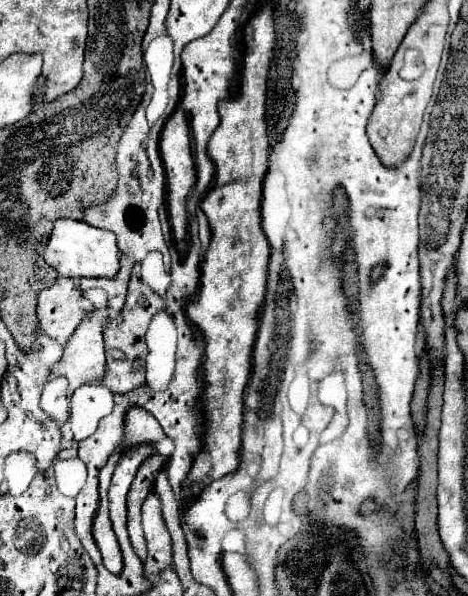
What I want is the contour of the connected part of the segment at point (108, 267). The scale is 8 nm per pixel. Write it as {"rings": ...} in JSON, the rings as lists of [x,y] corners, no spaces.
{"rings":[[[61,218],[55,222],[49,234],[49,242],[43,250],[43,260],[51,268],[55,268],[57,274],[69,278],[87,278],[87,276],[111,278],[119,270],[119,252],[117,252],[115,234],[73,218]]]}

